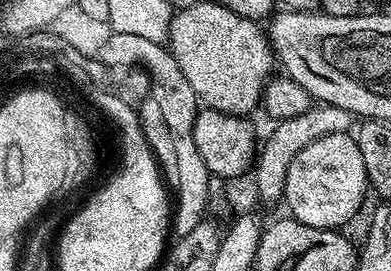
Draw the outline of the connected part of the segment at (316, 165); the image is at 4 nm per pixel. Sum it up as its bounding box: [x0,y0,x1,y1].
[284,134,367,229]

